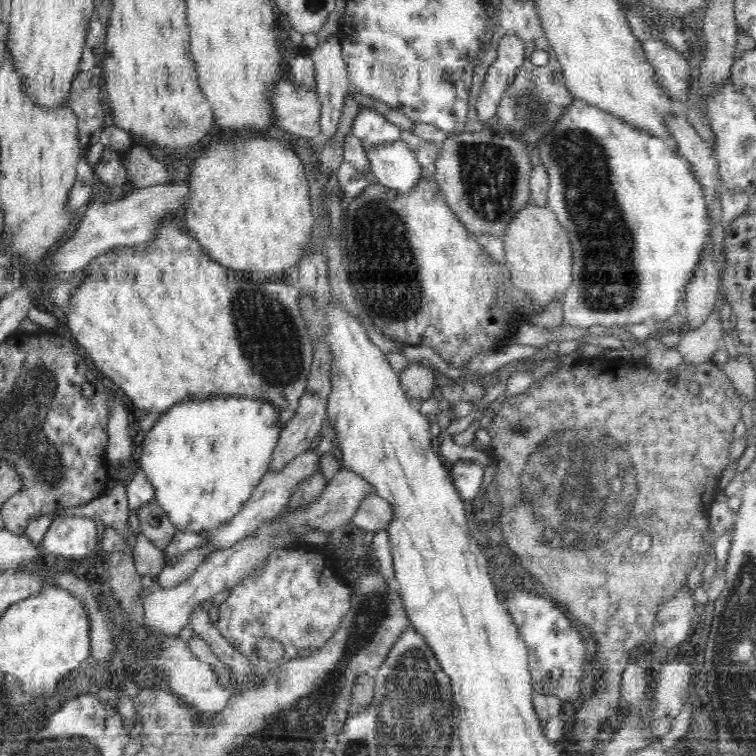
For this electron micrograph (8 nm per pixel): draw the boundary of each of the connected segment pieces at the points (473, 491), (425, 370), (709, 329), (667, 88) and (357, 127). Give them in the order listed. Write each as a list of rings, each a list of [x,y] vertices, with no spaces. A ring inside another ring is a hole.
[[[472,460],[457,461],[449,465],[449,475],[454,486],[467,504],[478,498],[483,484],[482,474],[484,474],[484,467]]]
[[[413,361],[400,373],[400,384],[409,400],[420,404],[432,396],[434,370],[425,362]]]
[[[720,301],[715,310],[708,315],[702,326],[687,330],[681,336],[678,344],[678,352],[688,364],[708,363],[714,353],[721,350],[722,343],[722,318],[720,317]]]
[[[649,39],[643,43],[647,63],[655,72],[655,82],[670,100],[685,101],[690,90],[692,68],[688,59],[680,55],[663,39]]]
[[[361,107],[351,126],[352,135],[367,151],[378,145],[392,144],[401,140],[402,131],[397,124],[386,120],[376,109],[368,107]]]

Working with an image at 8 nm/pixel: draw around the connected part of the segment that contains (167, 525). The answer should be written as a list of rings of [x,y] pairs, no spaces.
[[[154,500],[150,504],[144,504],[136,512],[141,524],[141,533],[151,540],[156,548],[166,550],[176,534],[176,527],[168,520],[166,511]]]

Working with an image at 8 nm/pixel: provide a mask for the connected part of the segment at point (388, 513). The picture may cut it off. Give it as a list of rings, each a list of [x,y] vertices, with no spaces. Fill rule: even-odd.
[[[368,494],[352,516],[351,525],[364,528],[371,533],[386,529],[393,517],[392,507],[378,495]]]

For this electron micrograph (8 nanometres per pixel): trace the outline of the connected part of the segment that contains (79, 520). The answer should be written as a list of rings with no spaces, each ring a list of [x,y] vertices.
[[[62,516],[56,517],[50,524],[44,538],[41,540],[40,550],[43,555],[56,554],[69,558],[71,561],[89,556],[94,552],[101,533],[101,525],[96,517]]]

